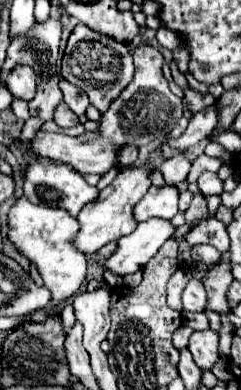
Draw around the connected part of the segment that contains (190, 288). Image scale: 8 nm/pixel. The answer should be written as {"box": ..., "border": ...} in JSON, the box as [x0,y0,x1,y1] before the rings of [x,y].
{"box":[181,279,207,311],"border":[[[191,279],[181,295],[181,301],[183,301],[183,311],[205,311],[207,295],[205,295],[203,285],[199,281]]]}

